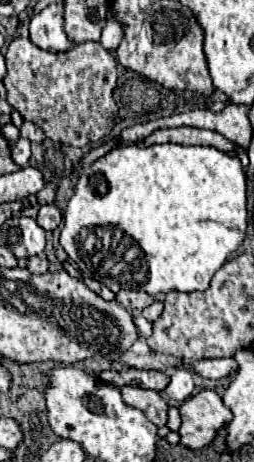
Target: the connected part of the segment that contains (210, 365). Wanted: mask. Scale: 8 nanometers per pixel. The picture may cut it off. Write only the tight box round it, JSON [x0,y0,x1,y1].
[189,358,237,378]

